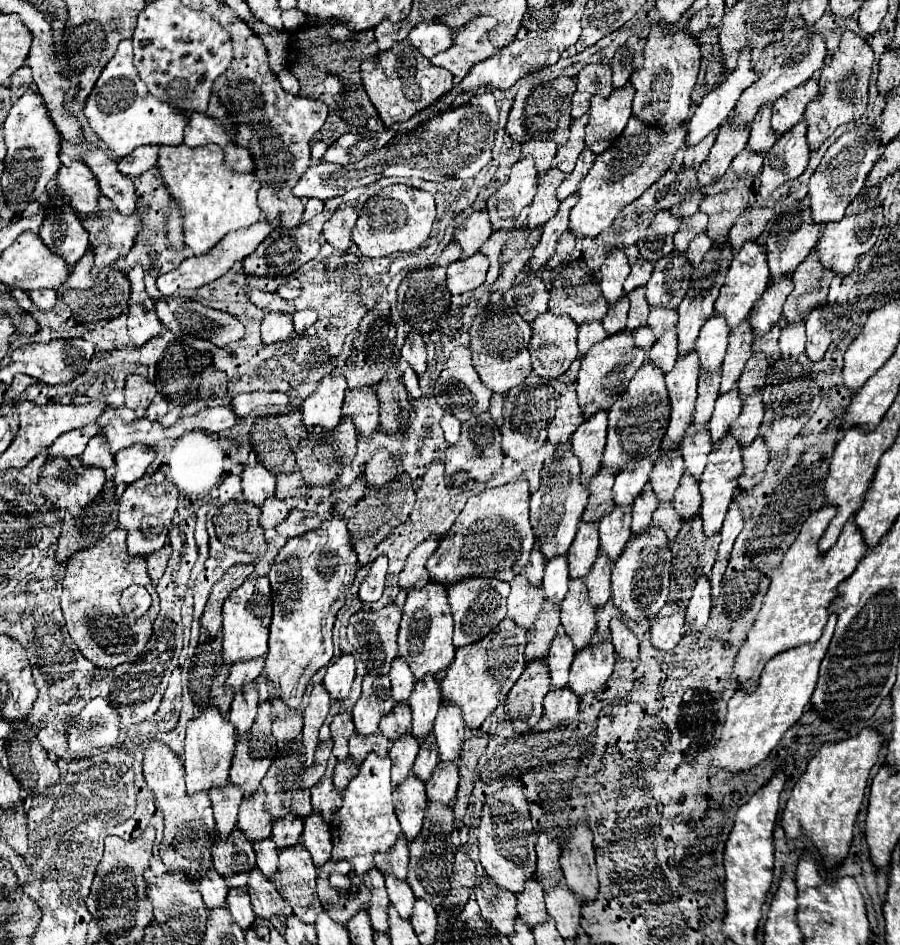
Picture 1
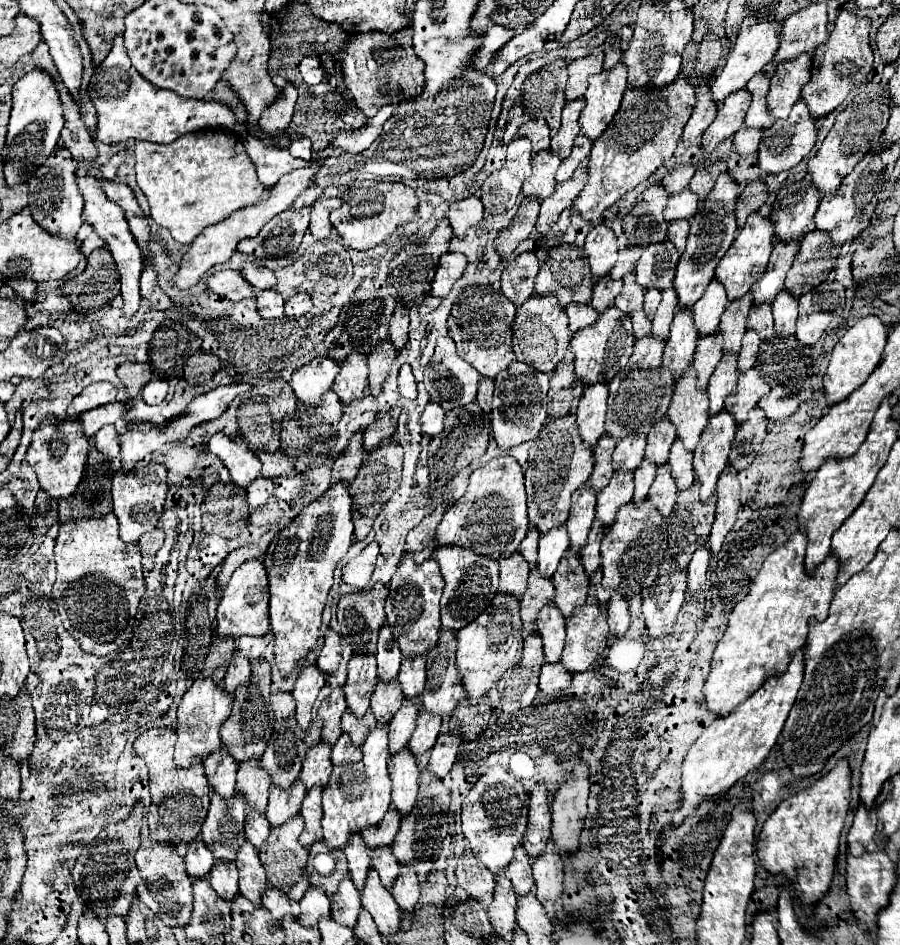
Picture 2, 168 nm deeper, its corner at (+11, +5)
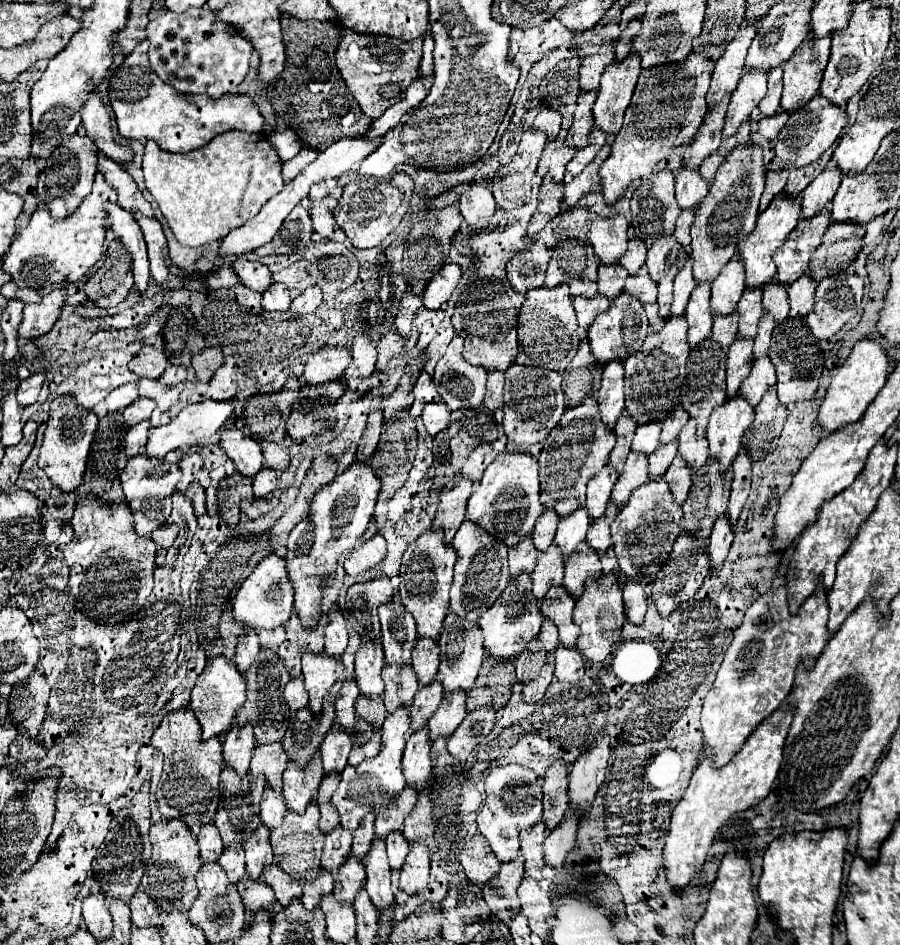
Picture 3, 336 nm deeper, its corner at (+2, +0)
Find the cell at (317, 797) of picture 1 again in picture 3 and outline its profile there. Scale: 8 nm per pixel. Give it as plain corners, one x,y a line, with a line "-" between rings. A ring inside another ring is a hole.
333,726
319,748
325,774
341,772
347,766
347,756
351,752
351,746
353,746
353,742
351,742
349,732
341,730
339,726

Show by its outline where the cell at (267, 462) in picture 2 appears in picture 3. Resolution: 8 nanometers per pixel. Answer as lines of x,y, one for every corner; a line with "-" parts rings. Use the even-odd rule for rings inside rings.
285,439
281,443
262,442
261,448
264,459
270,468
281,473
288,467
290,455
288,448
293,444
285,444

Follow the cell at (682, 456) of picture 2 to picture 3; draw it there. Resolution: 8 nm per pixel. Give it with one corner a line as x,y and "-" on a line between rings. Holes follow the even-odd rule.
691,420
685,424
685,428
679,434
679,454
681,454
681,458
685,458
691,472
697,472
701,466
705,466
705,462
709,458
707,440
697,438
695,422
691,422

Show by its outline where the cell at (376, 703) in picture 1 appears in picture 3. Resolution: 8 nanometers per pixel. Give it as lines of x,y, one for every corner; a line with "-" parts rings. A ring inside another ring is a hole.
381,642
361,644
355,654
355,682
365,698
377,698
383,694
381,670
385,666

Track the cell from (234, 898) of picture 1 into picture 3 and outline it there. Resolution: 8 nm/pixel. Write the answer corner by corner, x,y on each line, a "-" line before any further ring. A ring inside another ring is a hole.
231,844
223,850
221,858
219,858
221,868
225,870
225,874
229,876
229,882
237,884
241,880
241,876
245,874
245,854
243,854
243,846
241,844

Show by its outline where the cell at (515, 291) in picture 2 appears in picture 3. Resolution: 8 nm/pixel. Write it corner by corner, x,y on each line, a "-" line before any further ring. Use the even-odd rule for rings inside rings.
541,240
533,242
529,250
519,252
507,262
507,280
513,284
513,290
525,294
529,288
541,288
547,272
549,250

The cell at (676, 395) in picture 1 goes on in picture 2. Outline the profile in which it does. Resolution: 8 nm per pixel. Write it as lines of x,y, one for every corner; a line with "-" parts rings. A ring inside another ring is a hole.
678,309
672,321
670,337
664,349
664,367
680,375
690,365
698,341
692,309

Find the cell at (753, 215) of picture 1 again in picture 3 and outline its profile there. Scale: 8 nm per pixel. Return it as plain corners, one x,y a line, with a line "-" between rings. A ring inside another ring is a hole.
787,168
785,170
771,170
767,172
767,182
765,182
765,190
763,190
763,196
761,196
761,204
759,204
759,212
763,212
771,198
775,198
777,194
783,192
787,184

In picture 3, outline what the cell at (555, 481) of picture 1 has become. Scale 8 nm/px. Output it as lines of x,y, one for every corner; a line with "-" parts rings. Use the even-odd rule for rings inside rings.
587,398
583,400
583,404
565,410
563,418
547,436
547,442
539,454
541,504
549,510
557,510
561,518
585,506
587,482
597,474
597,470
601,470
607,464
613,446
615,434
601,422
595,398

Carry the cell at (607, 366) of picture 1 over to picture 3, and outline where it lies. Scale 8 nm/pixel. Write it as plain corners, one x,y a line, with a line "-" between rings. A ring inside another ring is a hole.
621,294
611,302
611,308
605,314
597,316
595,322
589,326
587,340
589,340
591,354
597,358
597,362
601,366
605,366
613,360
623,364
631,354
635,354
641,348
647,332
649,332
647,330
647,316
643,312
643,306
637,302
637,298

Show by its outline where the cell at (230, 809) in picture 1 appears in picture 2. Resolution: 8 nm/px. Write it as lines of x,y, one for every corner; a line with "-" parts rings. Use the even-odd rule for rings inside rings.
220,745
220,749
216,749
204,759
204,769
206,769
210,789
218,791
222,797
232,797
238,763
228,753
226,745

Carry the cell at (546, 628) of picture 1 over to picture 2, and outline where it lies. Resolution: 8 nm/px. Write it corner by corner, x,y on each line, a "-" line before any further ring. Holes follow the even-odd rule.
534,567
528,577
528,587
520,597
520,615
524,627
530,627
536,621
536,613
554,599
552,579
542,577
542,573

